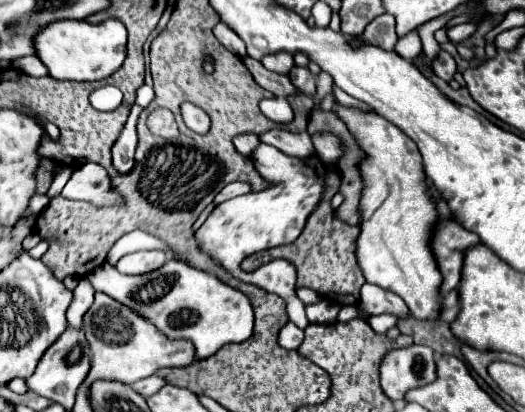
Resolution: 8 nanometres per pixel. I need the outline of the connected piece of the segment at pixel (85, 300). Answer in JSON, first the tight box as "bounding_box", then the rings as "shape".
{"bounding_box":[68,279,94,327],"shape":[[[80,279],[74,289],[74,299],[68,307],[68,325],[70,327],[82,327],[82,315],[88,311],[88,307],[94,301],[94,289],[90,287],[88,279]]]}

